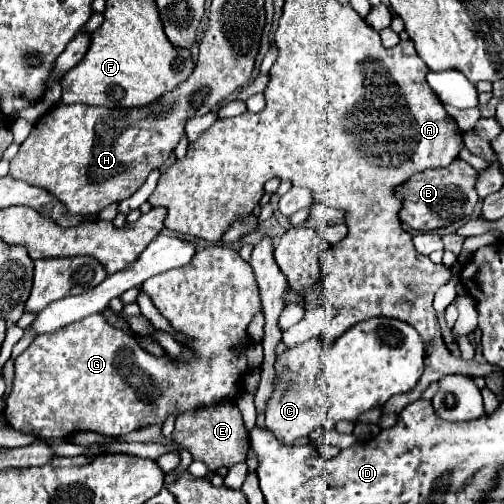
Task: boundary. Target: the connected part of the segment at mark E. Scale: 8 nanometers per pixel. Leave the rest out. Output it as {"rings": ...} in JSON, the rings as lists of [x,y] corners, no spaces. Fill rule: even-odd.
{"rings":[[[223,401],[217,407],[203,407],[201,411],[185,413],[176,419],[173,441],[191,451],[195,461],[203,461],[211,471],[219,467],[233,467],[235,463],[245,461],[249,449],[249,435],[245,433],[241,413],[235,403]]]}

